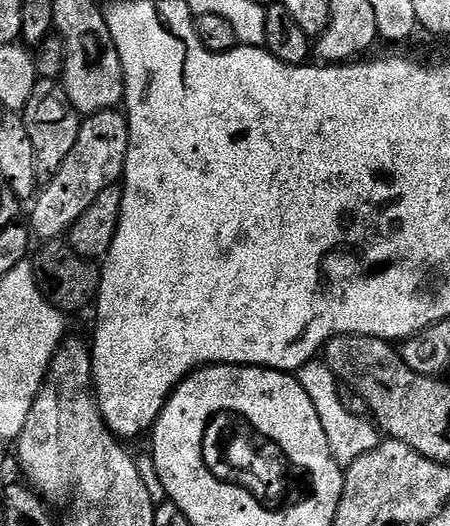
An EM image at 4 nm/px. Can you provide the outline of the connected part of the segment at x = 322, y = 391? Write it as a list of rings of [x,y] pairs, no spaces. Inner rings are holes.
[[[312,360],[304,364],[297,372],[301,388],[309,392],[309,400],[313,400],[313,408],[317,408],[317,416],[321,416],[321,428],[325,428],[325,436],[329,436],[329,448],[333,456],[339,461],[339,465],[346,468],[353,465],[358,458],[365,456],[371,450],[376,450],[381,441],[380,431],[374,421],[362,418],[354,414],[343,403],[339,395],[341,383],[335,374],[323,360]],[[367,421],[367,422],[366,422]]]

